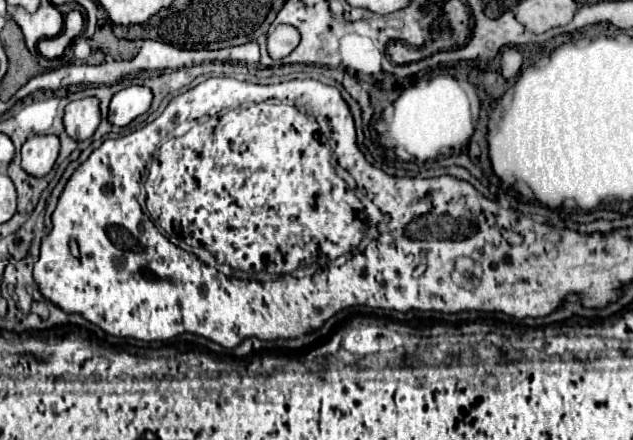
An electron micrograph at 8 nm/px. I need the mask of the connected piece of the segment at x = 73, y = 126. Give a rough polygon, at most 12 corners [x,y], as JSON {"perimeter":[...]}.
{"perimeter":[[97,97],[71,101],[63,117],[67,133],[93,137],[101,123]]}

